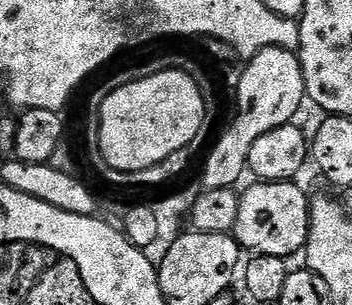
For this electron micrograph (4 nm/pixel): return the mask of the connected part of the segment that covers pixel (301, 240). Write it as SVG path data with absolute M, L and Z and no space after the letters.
M266 182L252 183L252 188L242 189L237 210L234 237L239 242L240 249L257 256L281 256L291 258L294 252L302 253L307 247L307 239L311 233L311 200L301 189L298 183L284 182L269 184Z

